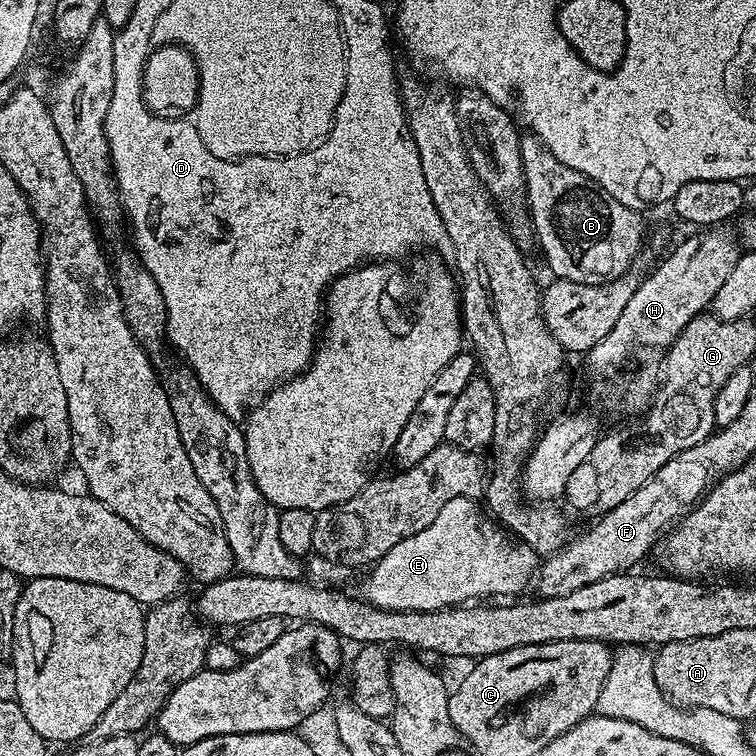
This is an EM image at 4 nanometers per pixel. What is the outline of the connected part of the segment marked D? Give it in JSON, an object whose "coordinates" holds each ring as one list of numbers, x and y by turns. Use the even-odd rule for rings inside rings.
{"coordinates":[[366,92,366,104,360,104,356,112,356,96,344,96,348,112,340,112,338,134,316,157,306,158,304,154,290,157,283,166,274,162,248,160,248,164,220,164,220,160,206,158,199,134,191,119,181,118,169,122,150,118,142,110,142,104,116,104,116,112,106,114,106,138,112,155,112,169,116,174,116,188,120,192,120,203,124,205,127,223,132,223,132,244,135,255,144,269,158,282,166,302,168,327,166,340,180,351,185,365,195,372,200,385,208,391,208,397,230,417,240,422,246,413,261,398,268,395,277,384,299,376,316,352,318,337,322,332,322,313,326,308,326,293,332,283,345,272,361,267,365,262,388,262,393,258,404,258,411,248,420,243,444,244,448,239,446,226,430,198,426,178,422,178,422,166,416,144,408,130,404,106,400,96,388,96,388,92]]}

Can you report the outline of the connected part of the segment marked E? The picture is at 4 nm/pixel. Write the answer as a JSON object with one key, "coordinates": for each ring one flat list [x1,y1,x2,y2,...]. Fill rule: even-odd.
{"coordinates":[[459,496,450,498,450,502,438,510,438,518,434,518,426,530,418,530,418,534,398,542,394,550,371,565,372,573,364,580,362,596,373,608,385,608,387,612,439,612,442,608,484,602,487,596,516,598,531,580,533,583,541,563,541,557,525,540,509,535,477,501]]}

